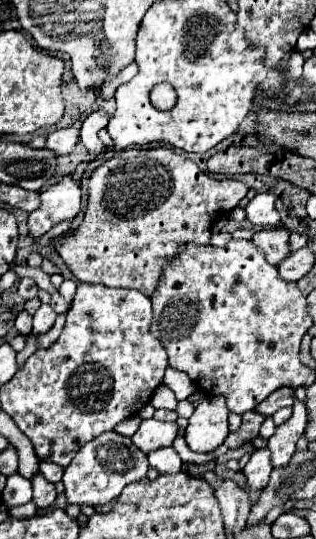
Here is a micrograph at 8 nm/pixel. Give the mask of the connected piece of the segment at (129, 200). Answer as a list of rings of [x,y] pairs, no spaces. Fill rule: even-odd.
[[[171,148],[121,150],[105,160],[89,176],[89,200],[85,218],[77,230],[55,240],[55,250],[75,274],[79,282],[105,284],[113,288],[133,288],[151,296],[159,282],[159,274],[169,258],[177,254],[183,242],[209,244],[211,226],[227,216],[247,194],[247,186],[239,180],[215,180],[199,170],[199,166],[175,154]]]

